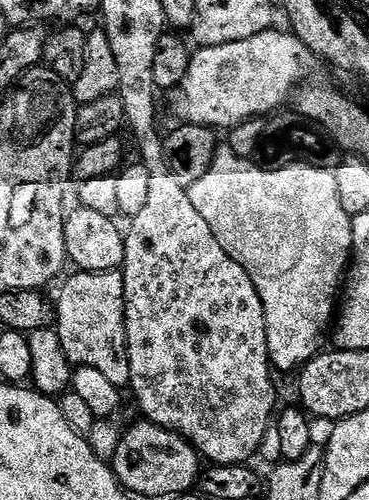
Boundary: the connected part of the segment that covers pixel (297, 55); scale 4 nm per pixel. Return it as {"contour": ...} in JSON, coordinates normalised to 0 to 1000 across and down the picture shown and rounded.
{"contour":[[[743,54],[718,58],[702,70],[680,70],[680,78],[648,78],[637,86],[537,96],[515,112],[501,156],[491,162],[485,184],[477,188],[488,240],[515,250],[561,250],[580,262],[618,262],[634,250],[650,250],[656,242],[707,238],[721,232],[715,226],[737,228],[759,220],[764,216],[759,210],[770,202],[775,208],[797,180],[835,156],[827,152],[846,142],[854,126],[846,102],[791,64],[772,58],[770,62],[759,54]]]}

